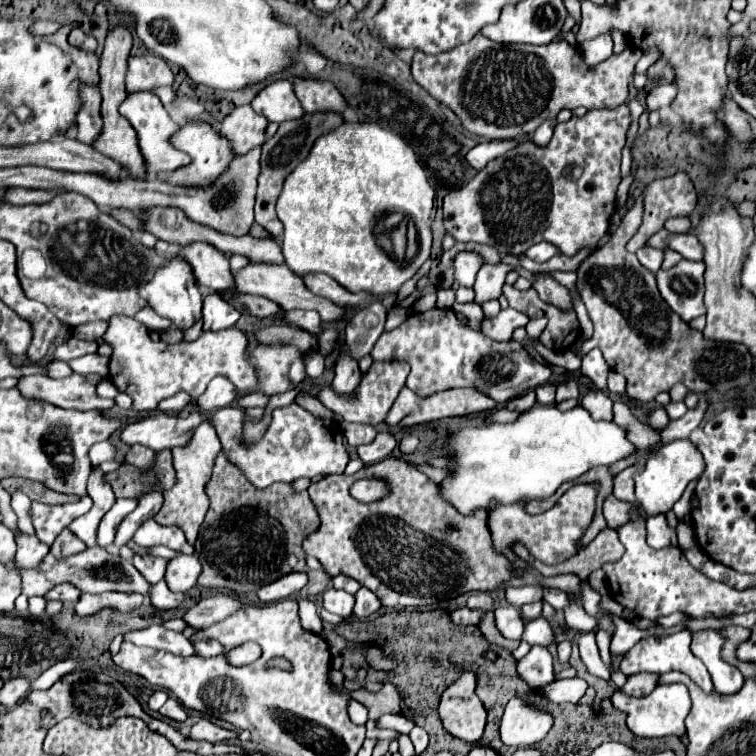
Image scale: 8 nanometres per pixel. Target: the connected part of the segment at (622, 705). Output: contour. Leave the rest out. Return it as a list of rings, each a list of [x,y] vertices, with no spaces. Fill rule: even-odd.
[[[683,684],[657,686],[645,698],[631,698],[631,696],[625,696],[619,690],[615,690],[615,694],[611,696],[611,702],[615,708],[623,710],[629,716],[627,718],[629,730],[641,738],[661,738],[661,736],[671,736],[671,734],[675,734],[675,736],[685,734],[683,720],[687,718],[687,712],[691,710],[691,698],[689,698],[689,690]]]

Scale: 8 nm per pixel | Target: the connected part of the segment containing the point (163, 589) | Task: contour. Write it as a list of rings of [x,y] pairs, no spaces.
[[[161,580],[151,590],[151,604],[159,610],[175,610],[185,602],[185,594],[175,594],[167,588],[167,584]]]

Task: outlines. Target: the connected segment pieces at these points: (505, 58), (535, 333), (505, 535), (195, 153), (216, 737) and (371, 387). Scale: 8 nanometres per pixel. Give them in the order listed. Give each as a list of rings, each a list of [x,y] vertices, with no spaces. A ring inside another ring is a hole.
[[[481,32],[473,36],[467,44],[461,44],[459,48],[453,48],[449,52],[427,56],[425,52],[415,52],[411,72],[419,86],[423,86],[437,102],[449,106],[461,120],[461,124],[477,136],[483,136],[487,140],[509,140],[517,138],[529,132],[535,132],[547,118],[555,118],[559,110],[569,108],[575,110],[579,106],[587,110],[595,108],[617,108],[627,102],[629,98],[629,82],[633,76],[633,68],[637,60],[641,58],[641,50],[635,46],[629,46],[619,56],[611,56],[605,62],[589,68],[579,50],[571,48],[565,40],[553,40],[545,46],[519,46],[519,44],[495,44],[493,40],[487,40]]]
[[[545,317],[543,318],[538,318],[535,320],[530,320],[528,322],[528,324],[526,326],[530,326],[530,327],[526,327],[526,332],[528,334],[529,337],[531,338],[539,338],[541,332],[545,329],[546,325],[547,325],[547,319]],[[535,321],[535,322],[533,322]]]
[[[575,484],[569,488],[559,502],[543,512],[543,514],[527,514],[523,506],[501,506],[489,514],[489,532],[495,552],[503,554],[505,550],[513,550],[515,544],[521,544],[531,552],[531,556],[547,566],[561,564],[575,556],[581,546],[579,540],[583,538],[583,532],[587,532],[591,518],[595,516],[595,500],[597,500],[599,484]]]
[[[201,120],[187,122],[177,130],[175,136],[171,136],[171,144],[177,150],[187,152],[191,156],[191,164],[177,168],[175,172],[163,172],[163,176],[157,176],[167,184],[189,186],[189,188],[209,188],[215,180],[219,180],[219,176],[223,176],[223,172],[227,172],[227,168],[235,160],[235,152],[231,152],[231,142],[221,132],[217,132],[209,122],[201,122]]]
[[[207,718],[199,720],[197,724],[193,724],[189,738],[193,740],[209,740],[209,742],[225,742],[231,738],[237,738],[237,732],[233,730],[225,730],[213,722],[209,722]]]
[[[393,360],[393,362],[373,362],[371,368],[361,376],[361,382],[357,386],[357,390],[351,396],[339,396],[331,382],[321,386],[319,390],[319,400],[333,410],[339,418],[343,418],[345,422],[361,422],[361,424],[371,424],[377,426],[381,422],[385,422],[387,412],[391,410],[399,390],[405,386],[405,380],[409,376],[409,364],[401,362],[401,360]]]

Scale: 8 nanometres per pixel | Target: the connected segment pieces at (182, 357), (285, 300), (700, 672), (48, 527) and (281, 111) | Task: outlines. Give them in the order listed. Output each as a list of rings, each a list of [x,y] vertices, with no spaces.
[[[111,316],[103,340],[113,348],[109,380],[119,392],[125,392],[133,400],[131,408],[135,412],[153,412],[163,398],[177,392],[187,392],[197,400],[215,376],[225,376],[237,388],[237,394],[249,392],[259,384],[255,368],[251,368],[251,362],[247,360],[247,336],[237,326],[219,332],[203,332],[195,342],[165,344],[161,340],[153,342],[149,330],[135,318]]]
[[[249,264],[241,272],[233,272],[233,278],[237,282],[237,292],[265,296],[265,298],[277,302],[285,312],[287,310],[295,310],[295,308],[301,308],[301,310],[317,310],[323,320],[337,320],[343,314],[343,308],[339,308],[331,300],[311,294],[305,288],[303,280],[295,272],[291,272],[285,264]]]
[[[683,630],[677,634],[671,634],[667,638],[645,638],[641,642],[637,642],[621,660],[621,672],[631,676],[631,674],[639,674],[639,672],[653,672],[653,674],[665,674],[665,672],[683,672],[687,674],[697,686],[701,686],[705,692],[713,692],[713,680],[711,674],[707,672],[705,664],[691,652],[691,632]]]
[[[83,496],[79,502],[73,504],[61,504],[61,506],[51,506],[51,504],[41,504],[33,502],[33,527],[35,535],[45,544],[53,544],[55,538],[63,528],[67,528],[75,518],[83,516],[89,512],[93,506],[89,496]]]
[[[285,78],[267,84],[251,102],[257,114],[263,114],[269,122],[285,122],[303,116],[303,108],[293,94],[293,84]]]

